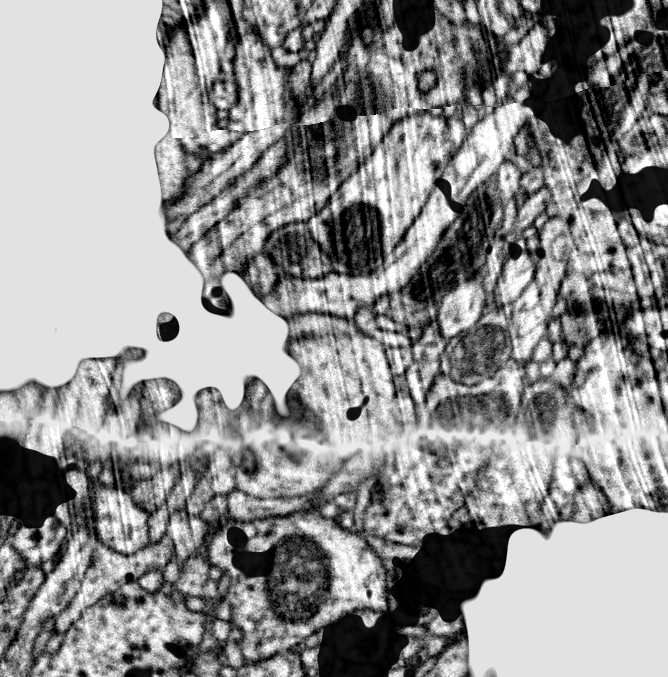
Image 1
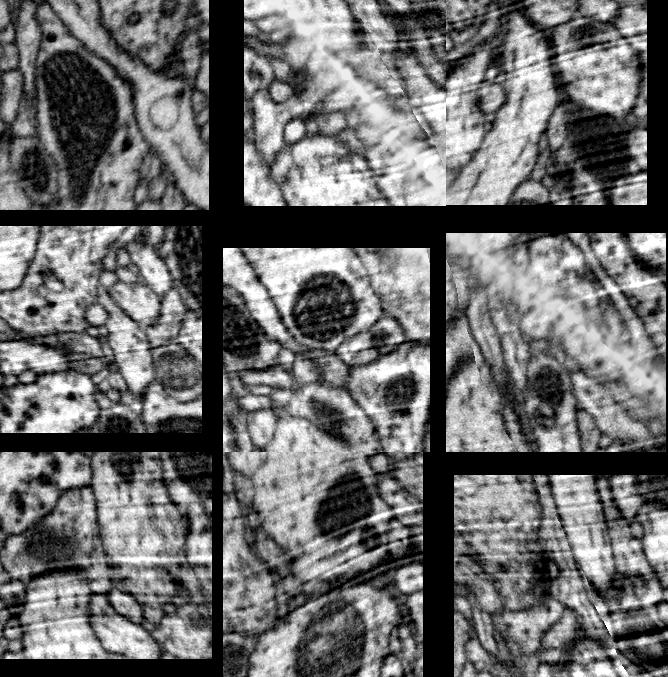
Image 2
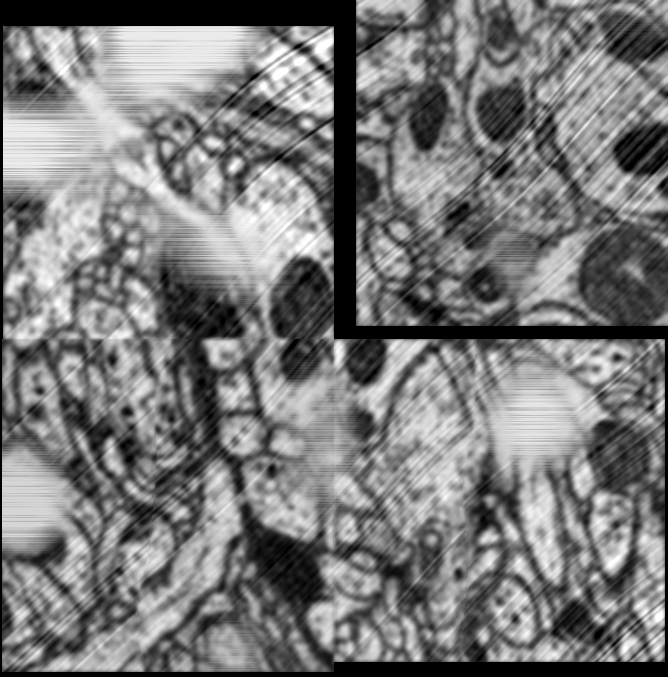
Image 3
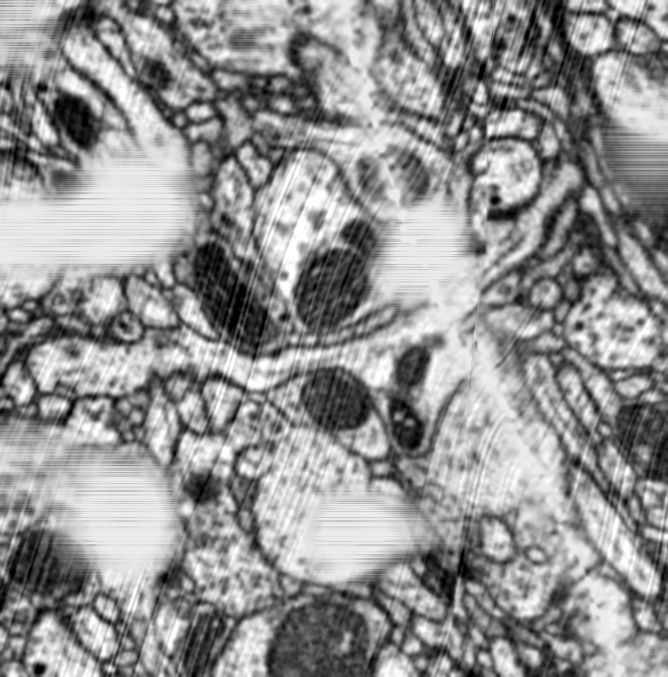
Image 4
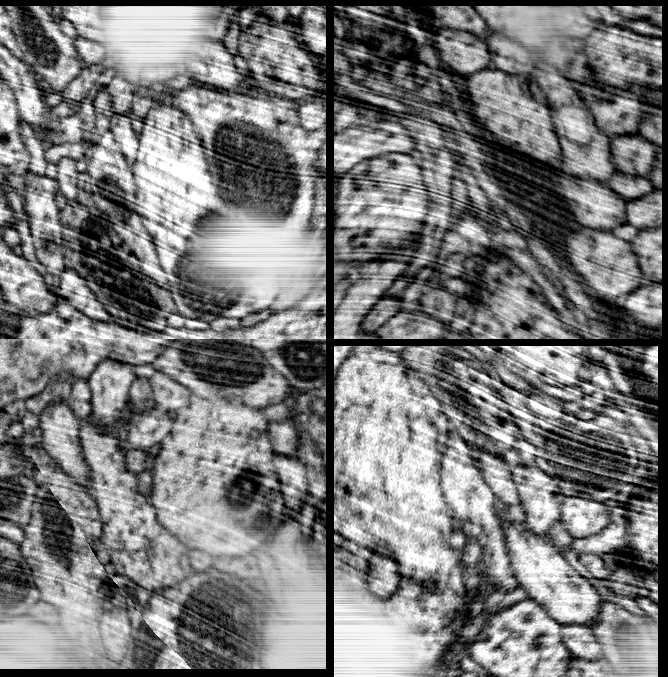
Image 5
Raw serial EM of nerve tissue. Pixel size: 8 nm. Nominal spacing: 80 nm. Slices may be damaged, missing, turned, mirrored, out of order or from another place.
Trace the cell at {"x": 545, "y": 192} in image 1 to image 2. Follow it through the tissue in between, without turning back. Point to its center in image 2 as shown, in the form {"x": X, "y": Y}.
{"x": 158, "y": 278}

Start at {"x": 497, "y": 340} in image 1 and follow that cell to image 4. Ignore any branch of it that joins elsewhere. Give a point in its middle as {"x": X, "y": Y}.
{"x": 192, "y": 411}

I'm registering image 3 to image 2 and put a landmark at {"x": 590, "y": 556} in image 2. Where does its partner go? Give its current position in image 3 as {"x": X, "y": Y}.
{"x": 536, "y": 527}

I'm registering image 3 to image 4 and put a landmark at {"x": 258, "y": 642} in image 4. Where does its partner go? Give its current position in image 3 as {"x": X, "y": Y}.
{"x": 561, "y": 267}

